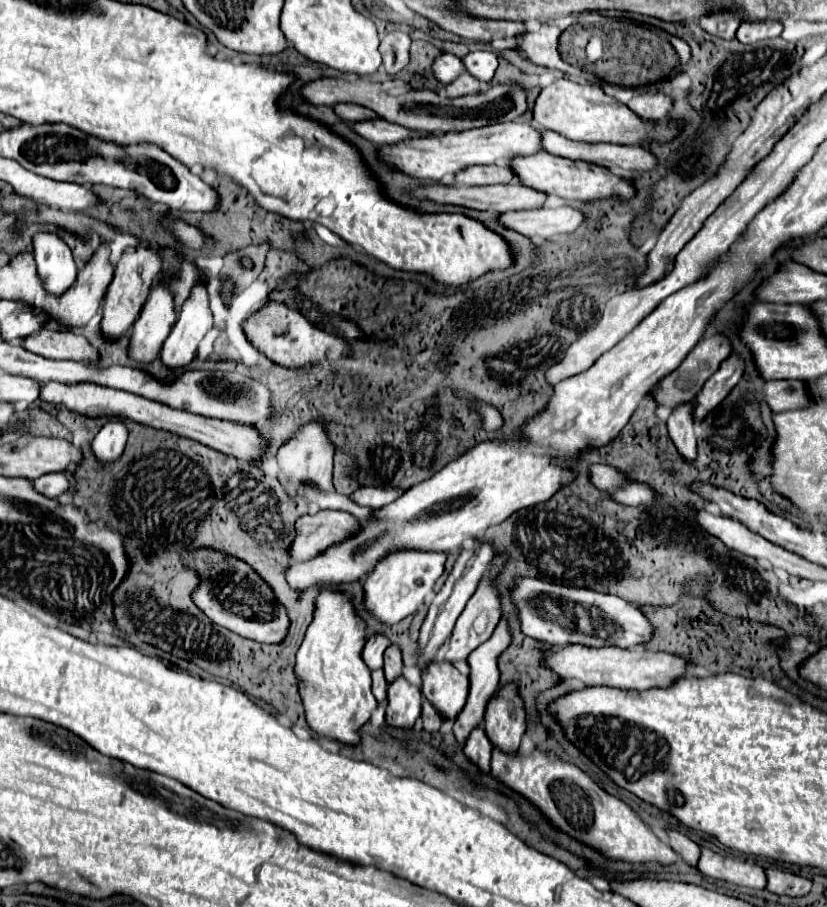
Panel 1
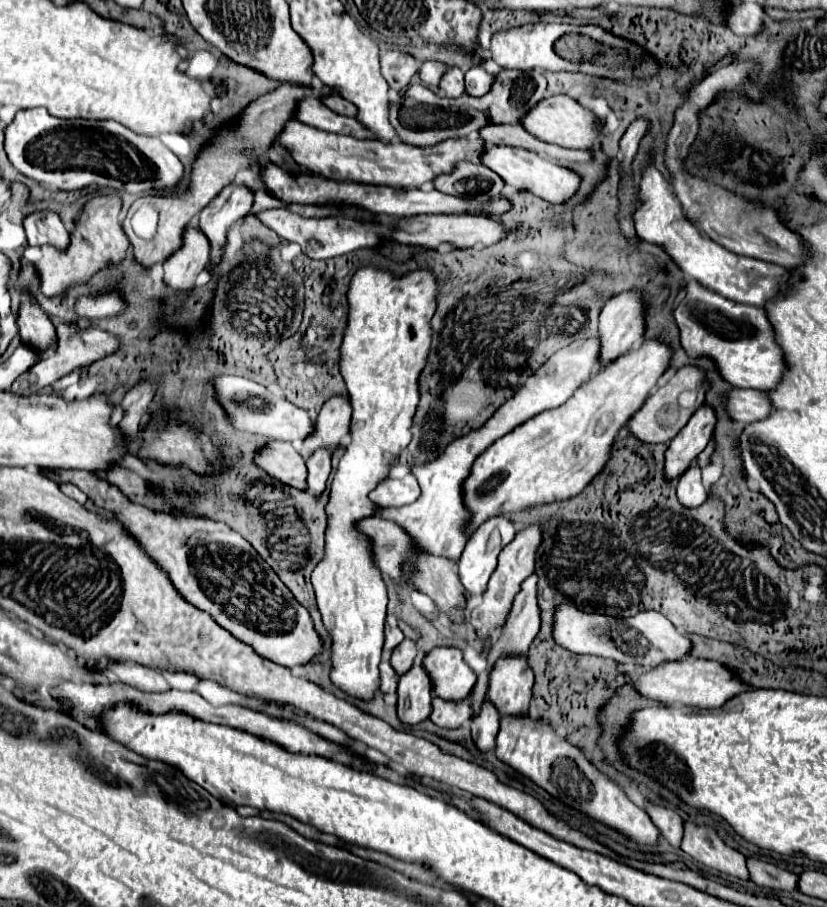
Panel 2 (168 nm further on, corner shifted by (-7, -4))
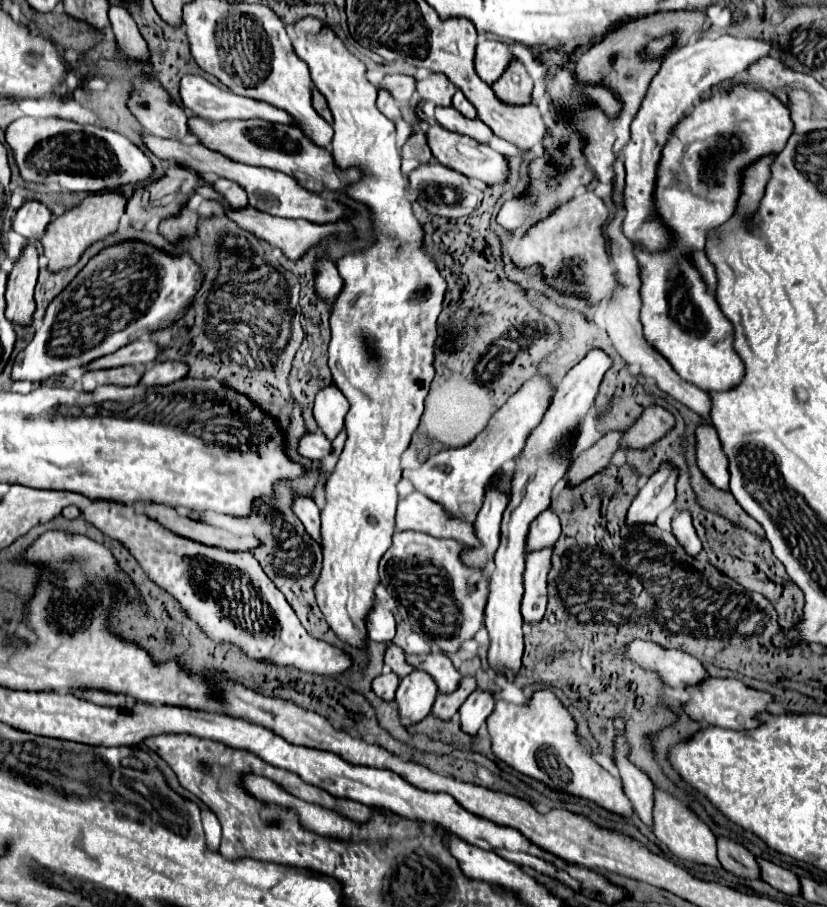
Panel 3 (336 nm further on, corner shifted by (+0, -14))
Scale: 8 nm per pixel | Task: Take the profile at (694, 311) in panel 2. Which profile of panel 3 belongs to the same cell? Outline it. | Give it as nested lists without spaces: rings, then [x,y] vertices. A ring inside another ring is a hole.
[[[734,82],[732,86],[712,90],[710,98],[700,100],[692,108],[692,112],[678,122],[678,126],[672,130],[672,136],[662,150],[662,158],[656,174],[656,188],[654,188],[654,212],[670,230],[672,244],[664,248],[664,252],[650,254],[642,244],[632,242],[636,260],[640,260],[640,280],[644,280],[644,284],[640,286],[642,292],[640,322],[644,326],[644,338],[648,340],[648,344],[658,348],[658,352],[670,362],[670,366],[682,380],[702,390],[734,388],[744,376],[744,364],[738,358],[738,354],[732,350],[732,336],[734,336],[732,324],[722,314],[716,298],[710,294],[706,286],[706,280],[692,264],[690,254],[704,250],[706,232],[724,224],[734,214],[740,198],[744,168],[748,168],[762,156],[778,154],[792,132],[794,132],[794,124],[790,118],[790,110],[786,104],[778,100],[776,94],[758,86],[746,86],[744,82]]]

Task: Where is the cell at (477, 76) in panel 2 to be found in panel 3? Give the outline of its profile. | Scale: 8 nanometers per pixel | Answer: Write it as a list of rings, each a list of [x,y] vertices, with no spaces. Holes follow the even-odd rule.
[[[458,90],[456,94],[454,94],[454,98],[452,98],[452,106],[462,114],[462,116],[466,116],[466,118],[470,118],[470,120],[474,120],[476,118],[476,110],[474,110],[474,106],[468,102],[468,98]]]

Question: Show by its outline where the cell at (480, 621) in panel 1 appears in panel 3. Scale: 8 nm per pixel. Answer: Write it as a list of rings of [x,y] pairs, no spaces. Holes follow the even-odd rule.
[[[544,510],[532,524],[528,534],[528,552],[554,546],[560,536],[560,520],[552,510]]]

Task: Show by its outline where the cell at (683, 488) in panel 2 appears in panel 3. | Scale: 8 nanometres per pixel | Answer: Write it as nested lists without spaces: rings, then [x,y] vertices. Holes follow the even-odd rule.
[[[680,512],[674,520],[672,520],[672,532],[678,540],[678,544],[682,544],[682,548],[688,552],[688,556],[694,556],[702,552],[702,544],[694,532],[694,526],[692,526],[692,518],[690,518],[690,512]]]

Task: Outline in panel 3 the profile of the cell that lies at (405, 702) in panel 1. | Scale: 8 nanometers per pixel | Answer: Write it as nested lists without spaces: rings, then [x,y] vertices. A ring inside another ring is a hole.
[[[420,670],[410,672],[400,680],[400,686],[396,690],[398,714],[402,718],[410,718],[412,722],[420,722],[430,714],[436,694],[438,686],[430,674]]]

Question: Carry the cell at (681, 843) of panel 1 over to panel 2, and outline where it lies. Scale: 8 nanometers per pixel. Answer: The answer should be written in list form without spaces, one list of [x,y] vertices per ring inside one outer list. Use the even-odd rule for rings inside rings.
[[[647,804],[647,814],[651,816],[653,824],[659,828],[661,836],[673,846],[673,848],[681,848],[681,840],[683,840],[683,822],[681,818],[663,806],[655,806],[655,804]]]

